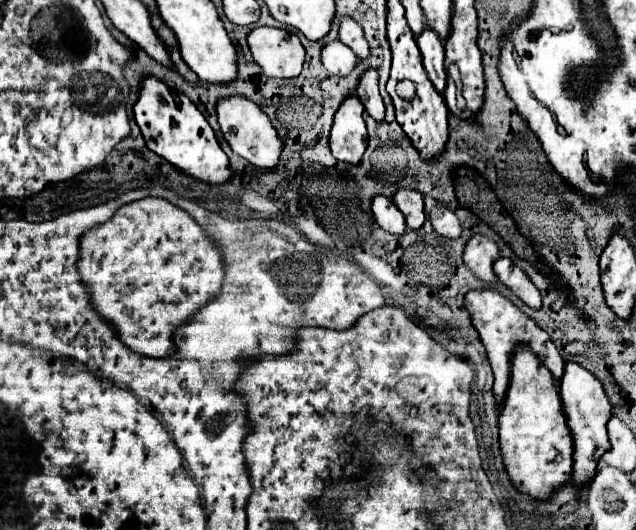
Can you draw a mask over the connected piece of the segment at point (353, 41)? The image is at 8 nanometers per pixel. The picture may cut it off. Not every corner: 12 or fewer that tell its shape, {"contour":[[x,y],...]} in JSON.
{"contour":[[351,17],[341,21],[339,39],[359,59],[369,57],[363,29]]}

